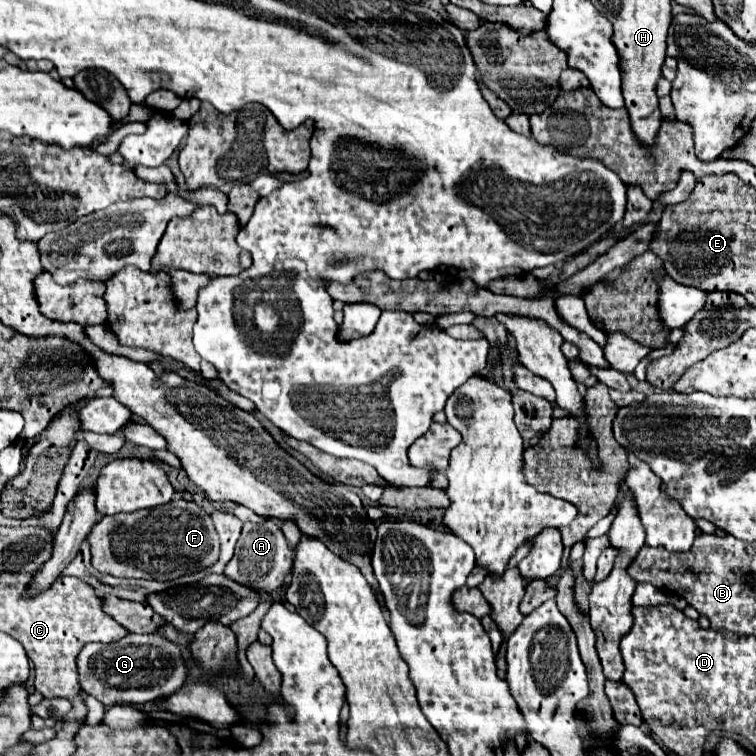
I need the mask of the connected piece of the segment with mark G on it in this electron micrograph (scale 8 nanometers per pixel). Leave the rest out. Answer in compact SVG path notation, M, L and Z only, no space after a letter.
M127 634L123 640L111 642L111 644L91 642L81 650L81 654L77 658L77 666L79 666L79 682L81 682L83 692L95 696L105 706L145 704L145 702L153 702L157 698L169 696L185 684L185 678L189 674L189 666L185 662L185 658L181 656L179 648L171 640L167 640L159 634Z

